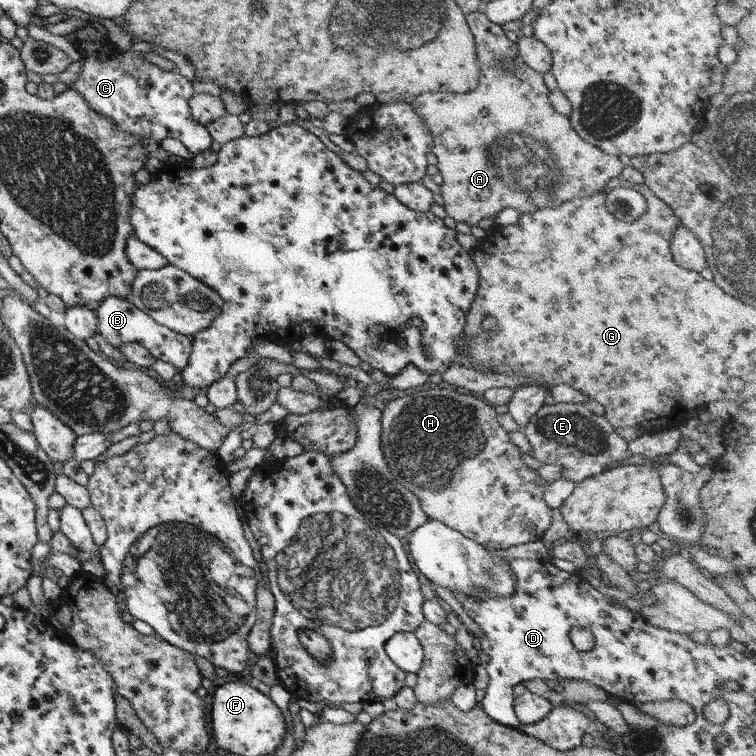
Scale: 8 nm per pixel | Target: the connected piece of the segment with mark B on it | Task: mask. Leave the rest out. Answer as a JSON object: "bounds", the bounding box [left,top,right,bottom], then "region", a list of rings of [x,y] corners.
{"bounds":[96,296,190,371],"region":[[[107,296],[96,310],[97,331],[113,348],[119,348],[121,344],[139,343],[152,354],[153,358],[169,362],[171,366],[180,371],[186,366],[190,355],[190,337],[175,334],[169,328],[157,324],[141,309],[135,308],[128,299]]]}

